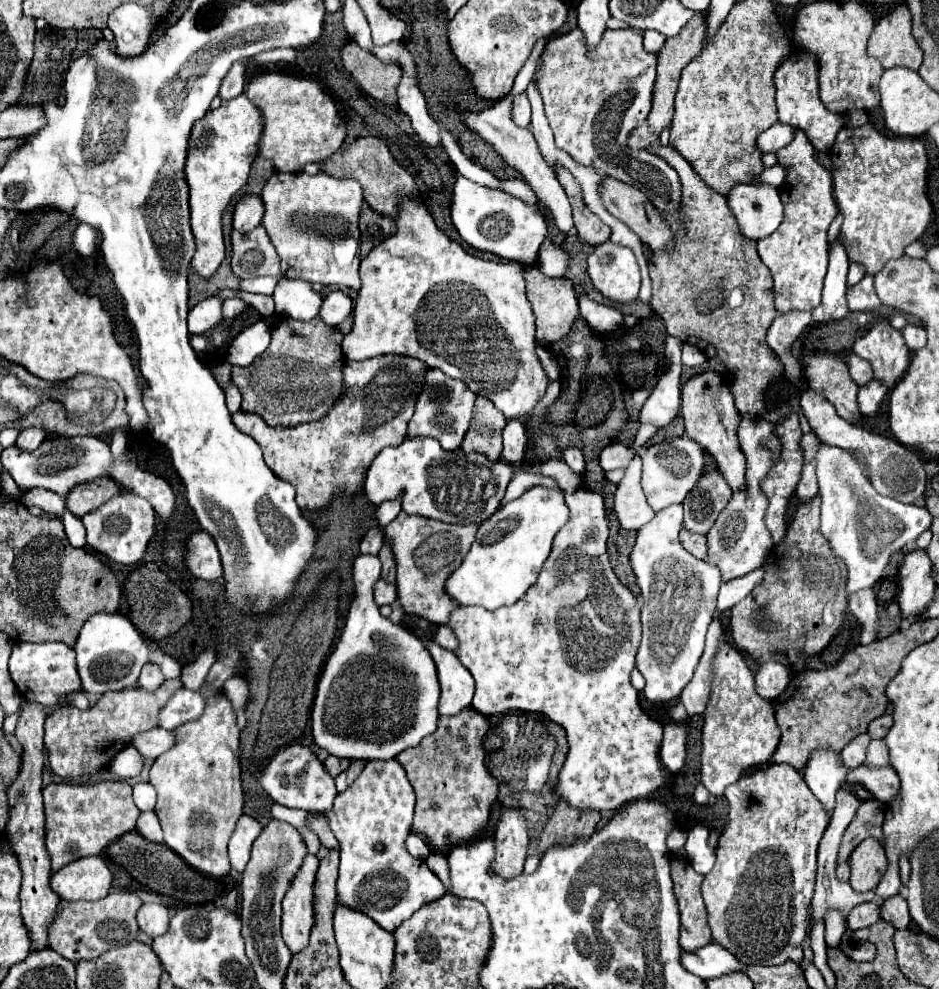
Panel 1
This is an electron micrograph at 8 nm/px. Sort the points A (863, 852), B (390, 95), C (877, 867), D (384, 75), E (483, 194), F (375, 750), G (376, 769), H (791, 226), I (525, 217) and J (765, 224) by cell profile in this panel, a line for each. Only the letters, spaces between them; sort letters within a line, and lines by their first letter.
A C
B D
E I
F
G
H
J

